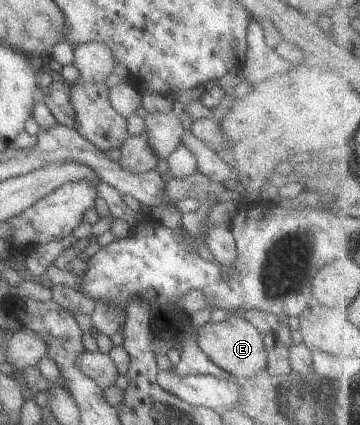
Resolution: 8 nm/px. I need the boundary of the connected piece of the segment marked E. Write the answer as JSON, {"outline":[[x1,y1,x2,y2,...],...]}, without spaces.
{"outline":[[232,313,219,322,209,320,197,328,195,333,197,346,214,365,221,367,234,378,244,379,265,369,266,352,261,334,241,315,233,316]]}

